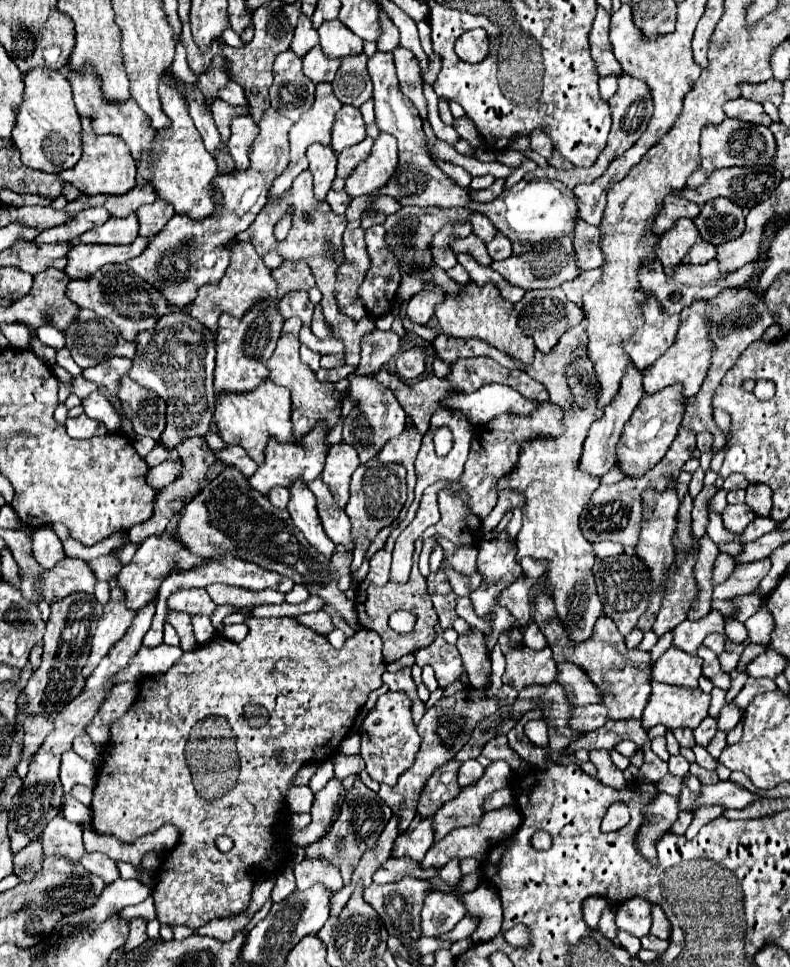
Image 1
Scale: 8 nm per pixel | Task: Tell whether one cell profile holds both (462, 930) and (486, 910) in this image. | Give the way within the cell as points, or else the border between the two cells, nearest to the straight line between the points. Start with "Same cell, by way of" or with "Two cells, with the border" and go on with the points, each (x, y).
Two cells, with the border (467, 915), (476, 916), (479, 918), (479, 925), (476, 931), (471, 936), (471, 938)

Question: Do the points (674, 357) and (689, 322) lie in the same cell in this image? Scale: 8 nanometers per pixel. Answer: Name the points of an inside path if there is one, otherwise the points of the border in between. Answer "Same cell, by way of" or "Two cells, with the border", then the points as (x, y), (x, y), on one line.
Same cell, by way of (688, 343)

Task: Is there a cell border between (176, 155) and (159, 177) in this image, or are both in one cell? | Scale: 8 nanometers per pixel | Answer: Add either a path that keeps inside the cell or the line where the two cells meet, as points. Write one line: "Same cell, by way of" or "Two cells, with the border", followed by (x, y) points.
Same cell, by way of (163, 164)

